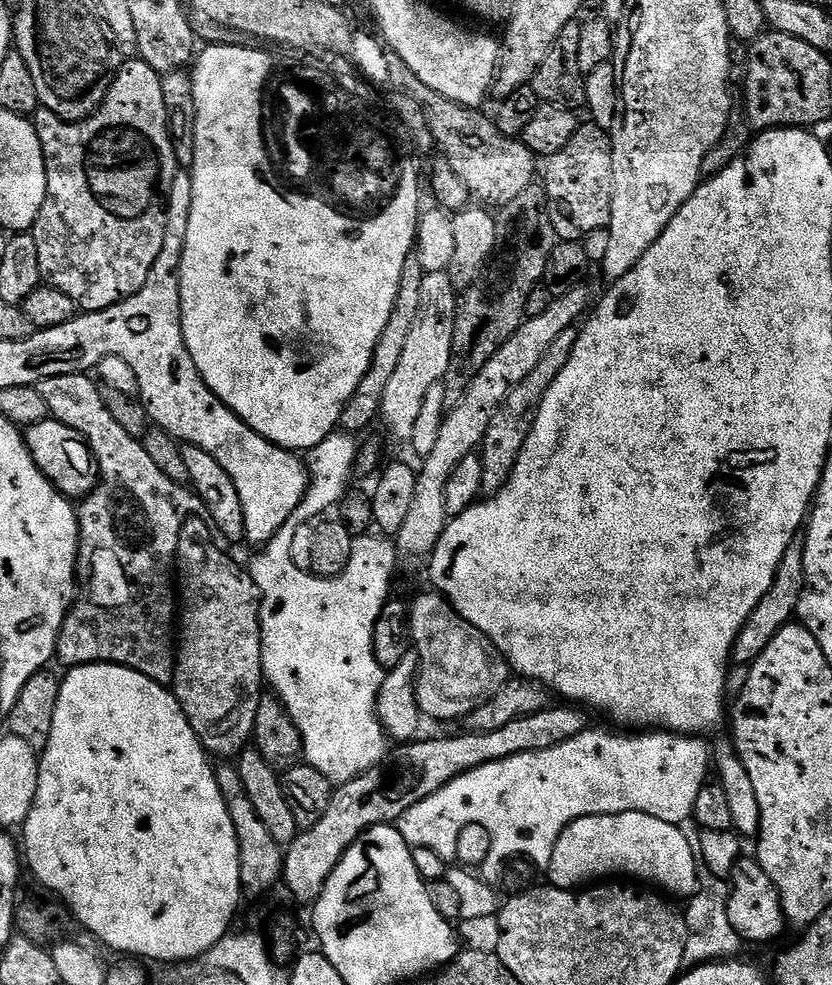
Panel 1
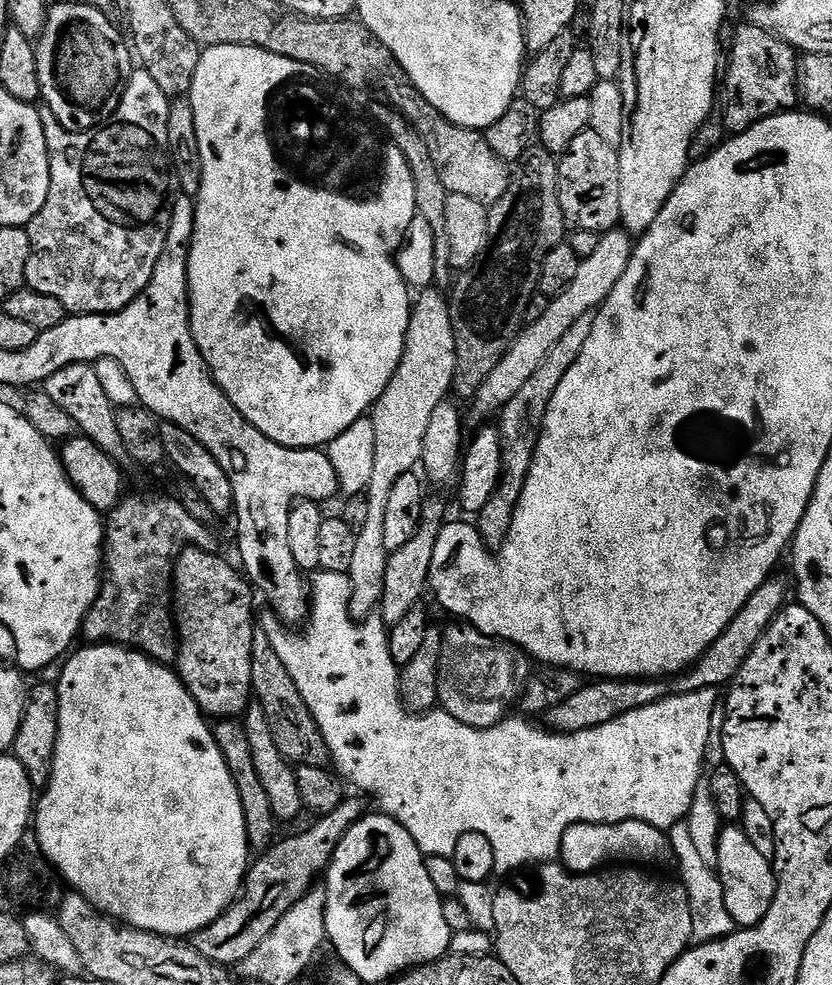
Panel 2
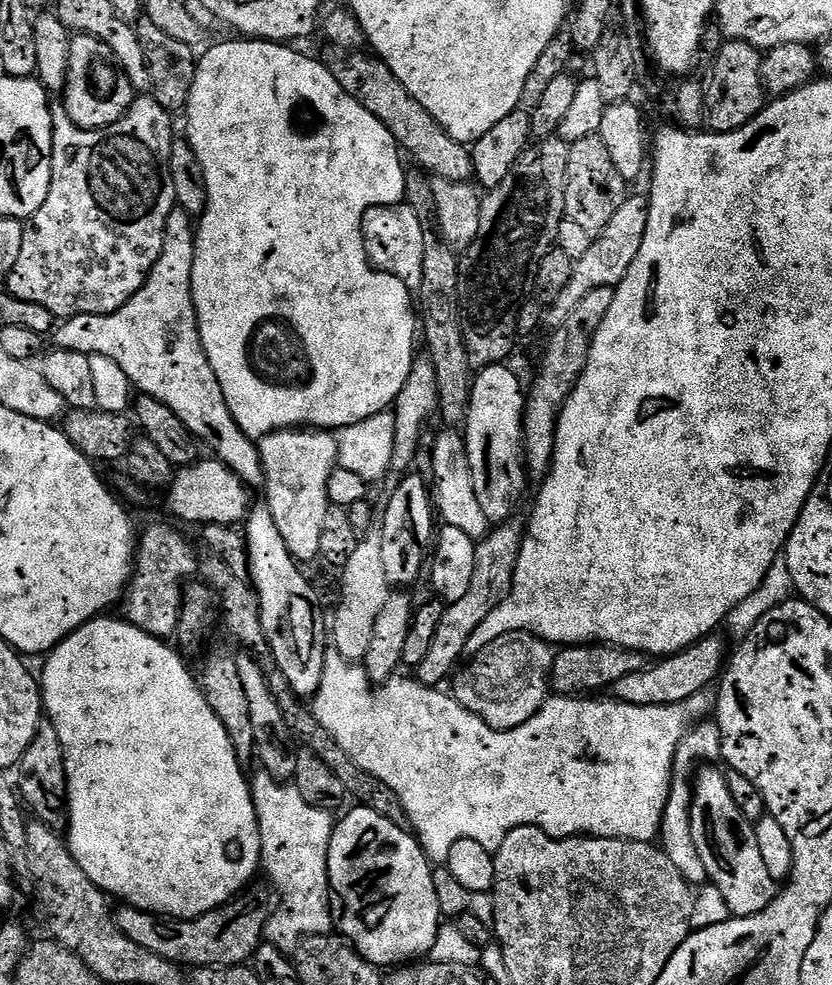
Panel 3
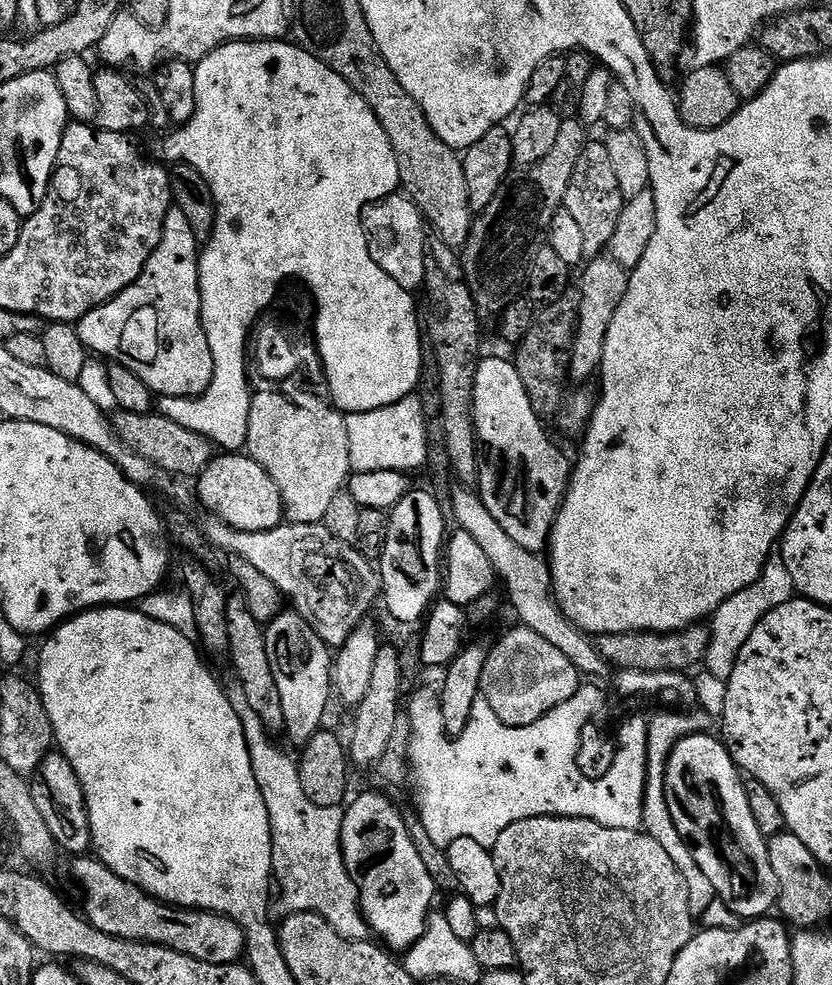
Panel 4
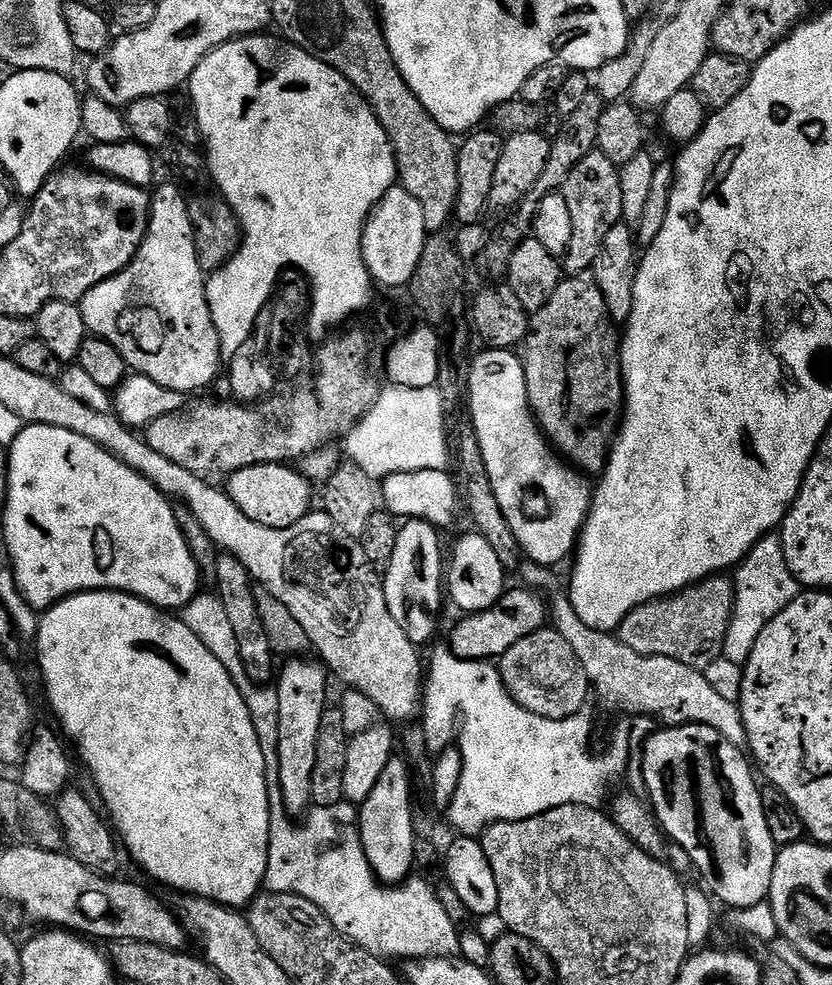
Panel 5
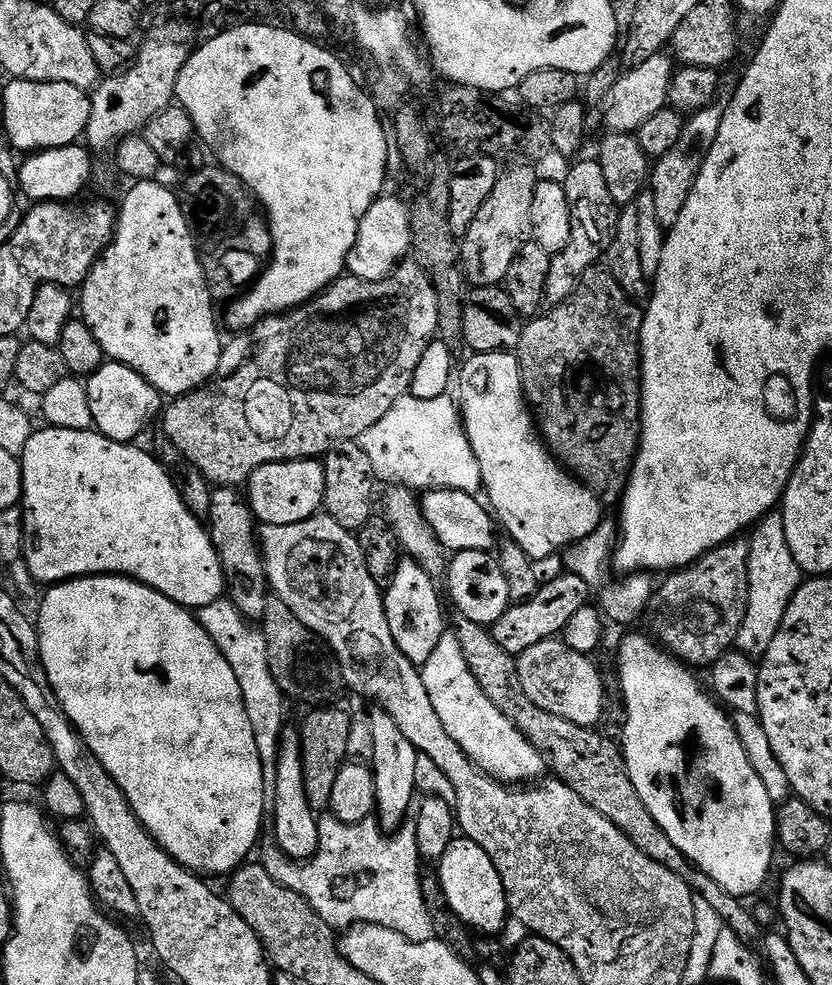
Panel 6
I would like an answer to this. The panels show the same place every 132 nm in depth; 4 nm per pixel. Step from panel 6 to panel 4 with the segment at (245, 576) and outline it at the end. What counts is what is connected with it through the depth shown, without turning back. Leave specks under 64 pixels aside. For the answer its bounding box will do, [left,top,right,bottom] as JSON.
[226,595,285,734]

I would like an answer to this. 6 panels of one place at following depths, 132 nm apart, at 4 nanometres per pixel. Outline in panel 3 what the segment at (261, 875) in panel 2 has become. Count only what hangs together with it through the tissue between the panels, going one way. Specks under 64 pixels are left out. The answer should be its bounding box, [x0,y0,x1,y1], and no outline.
[114,892,274,966]

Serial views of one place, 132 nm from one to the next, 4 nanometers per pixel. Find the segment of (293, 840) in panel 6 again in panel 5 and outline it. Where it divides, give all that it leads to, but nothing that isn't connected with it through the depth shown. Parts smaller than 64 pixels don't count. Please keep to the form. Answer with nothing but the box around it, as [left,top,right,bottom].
[274,658,329,818]

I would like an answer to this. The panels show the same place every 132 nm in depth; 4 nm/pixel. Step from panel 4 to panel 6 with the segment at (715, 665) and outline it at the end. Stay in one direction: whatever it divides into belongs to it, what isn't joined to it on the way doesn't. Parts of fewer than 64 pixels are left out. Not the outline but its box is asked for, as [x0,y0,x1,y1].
[735,511,802,658]

